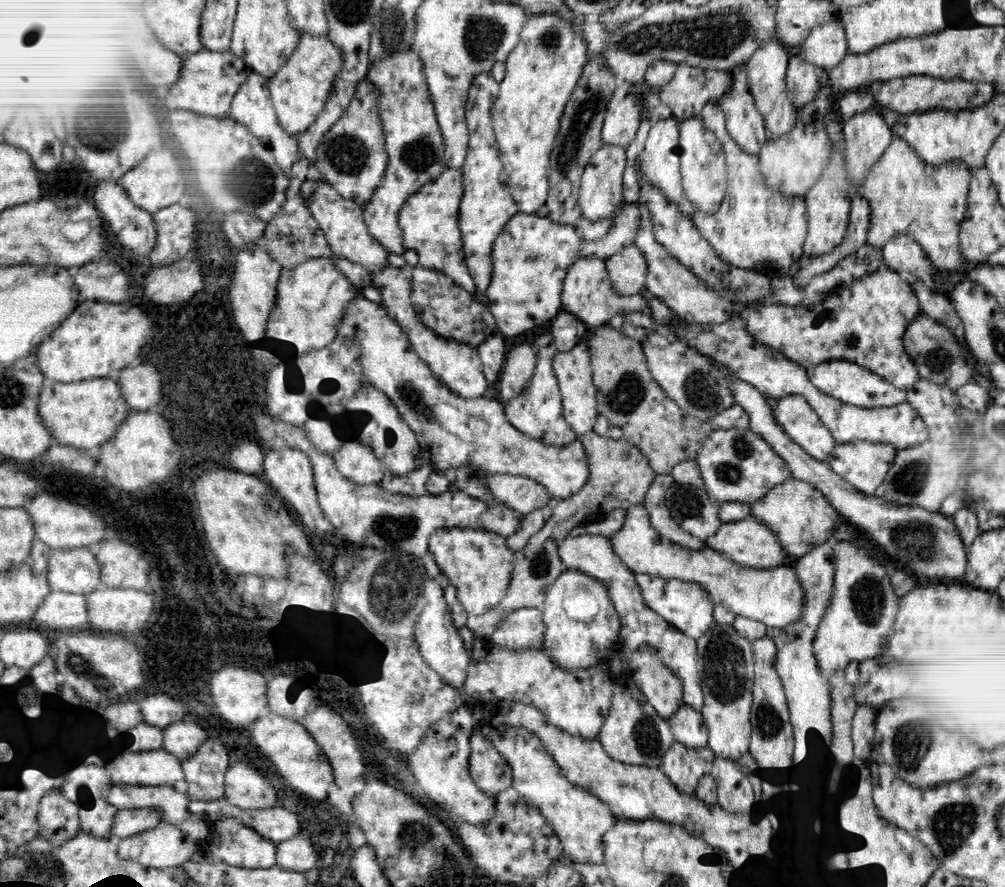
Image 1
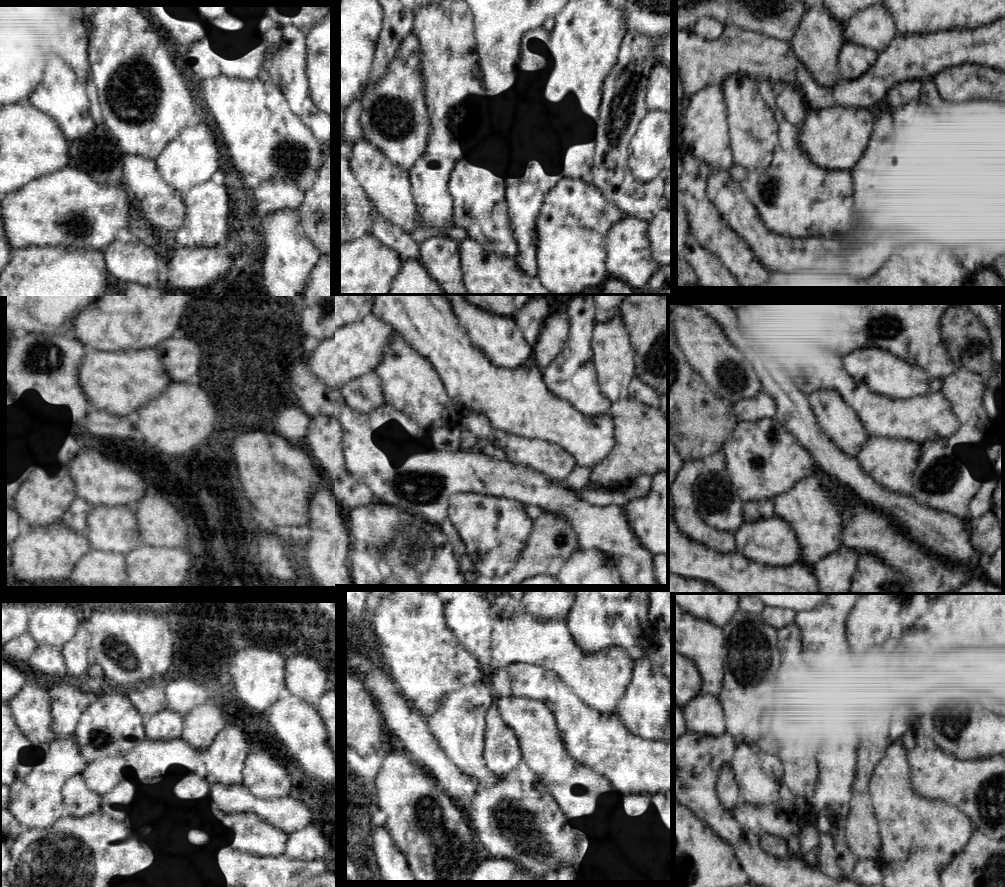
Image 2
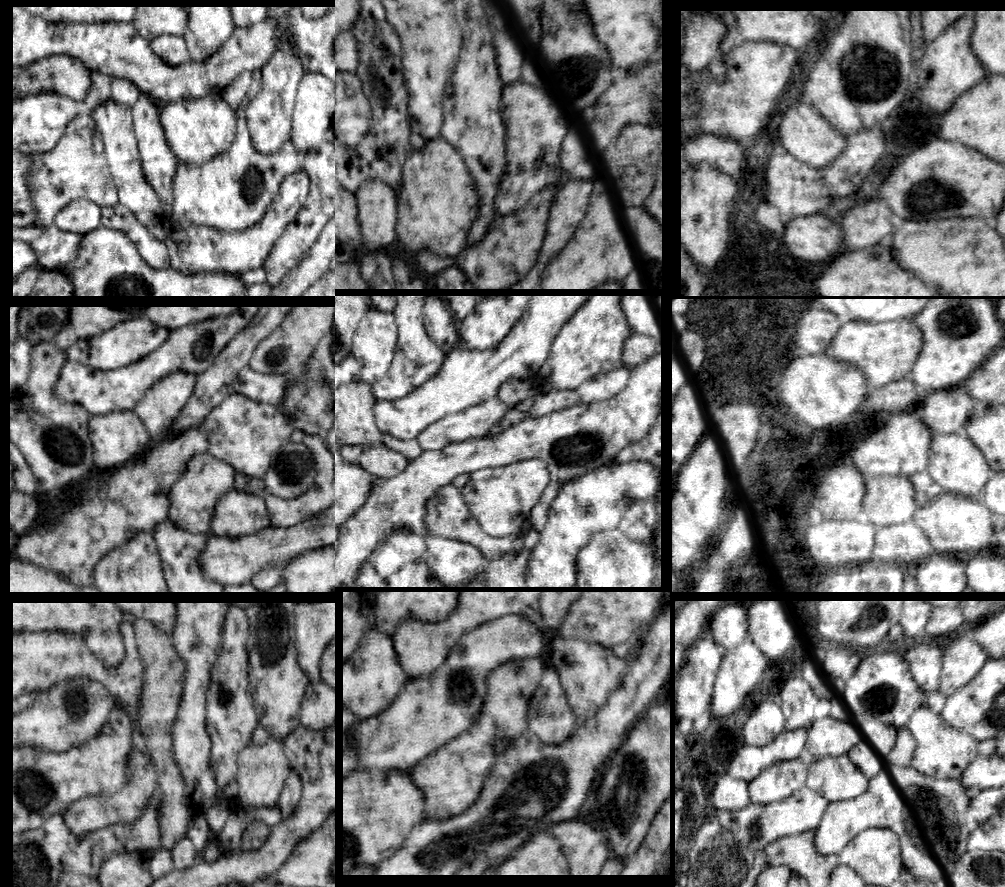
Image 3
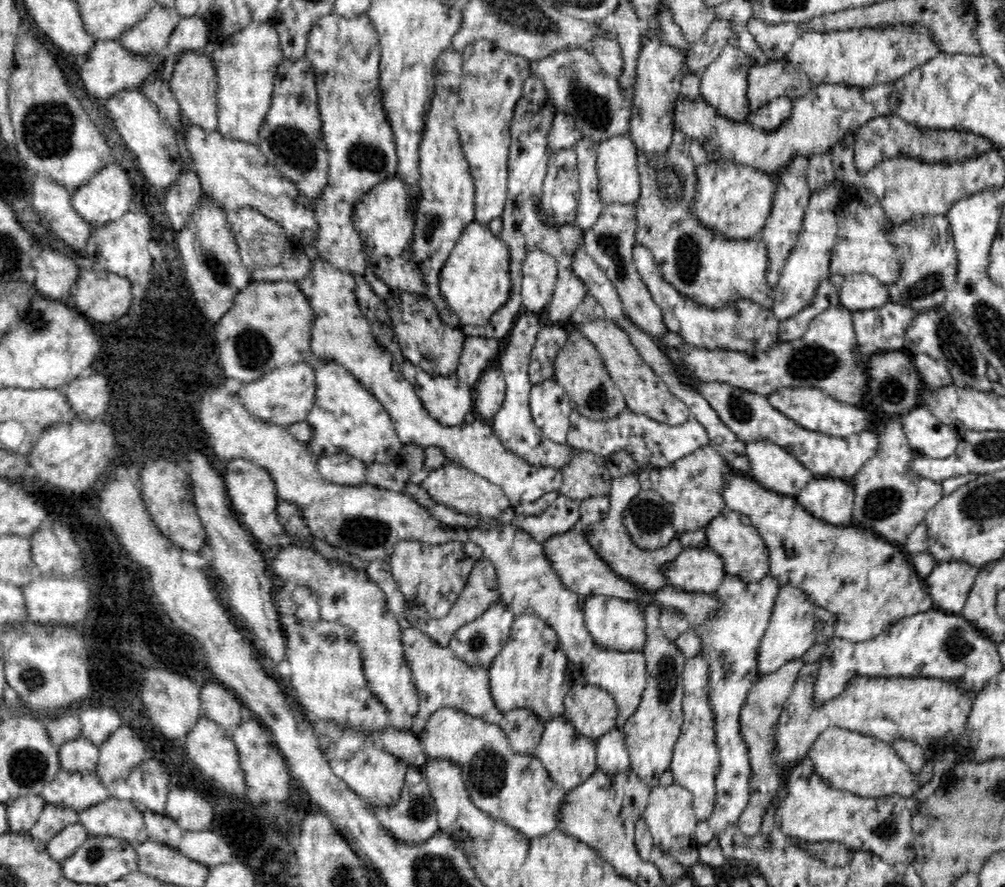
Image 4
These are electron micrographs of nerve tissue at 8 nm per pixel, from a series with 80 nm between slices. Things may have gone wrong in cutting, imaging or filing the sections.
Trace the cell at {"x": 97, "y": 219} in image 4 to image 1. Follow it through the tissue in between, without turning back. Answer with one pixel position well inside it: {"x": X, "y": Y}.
{"x": 156, "y": 183}

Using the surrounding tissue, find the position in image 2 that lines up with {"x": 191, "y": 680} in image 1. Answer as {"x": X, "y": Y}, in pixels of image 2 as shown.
{"x": 221, "y": 662}

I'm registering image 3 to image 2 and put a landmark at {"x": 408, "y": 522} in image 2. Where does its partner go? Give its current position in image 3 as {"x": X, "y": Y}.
{"x": 588, "y": 480}

